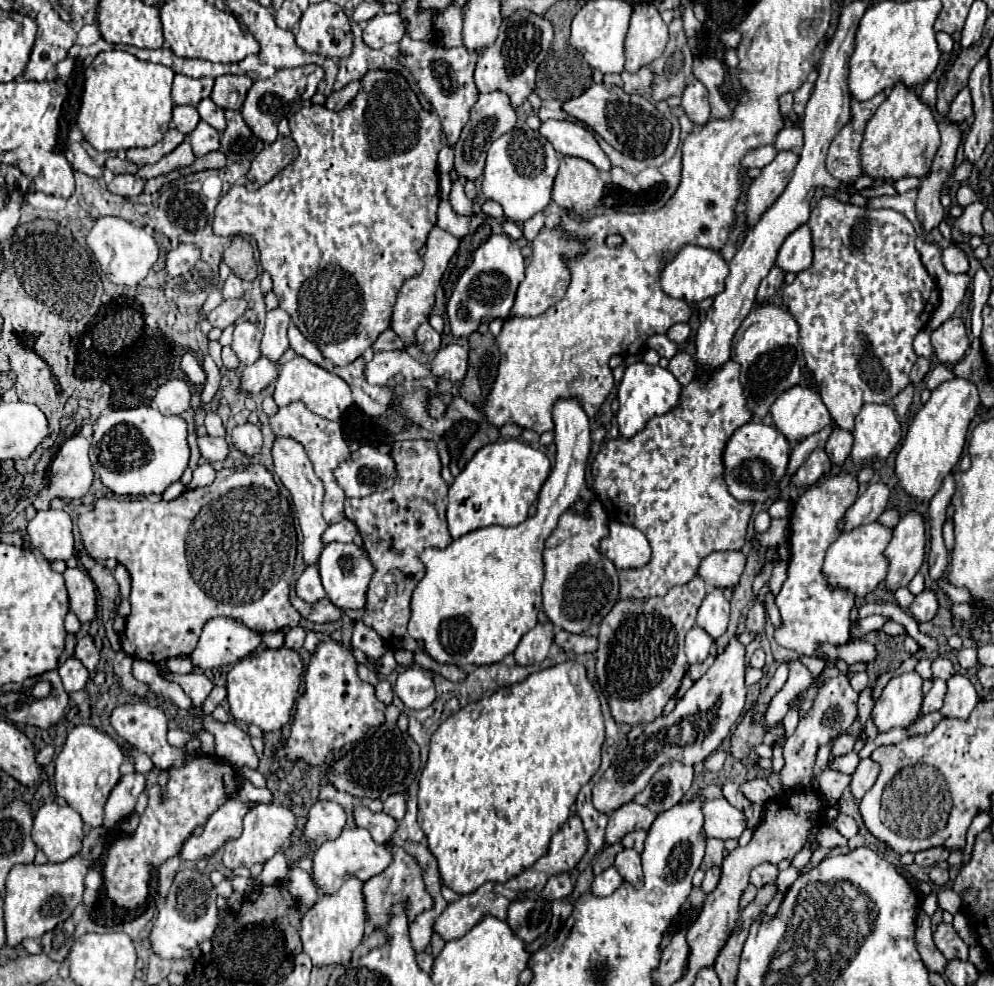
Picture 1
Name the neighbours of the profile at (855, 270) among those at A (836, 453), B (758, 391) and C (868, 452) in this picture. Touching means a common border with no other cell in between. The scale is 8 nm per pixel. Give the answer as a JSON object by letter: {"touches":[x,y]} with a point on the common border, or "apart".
{"A":{"touches":[842,429]},"B":{"touches":[798,334]},"C":{"touches":[860,409]}}

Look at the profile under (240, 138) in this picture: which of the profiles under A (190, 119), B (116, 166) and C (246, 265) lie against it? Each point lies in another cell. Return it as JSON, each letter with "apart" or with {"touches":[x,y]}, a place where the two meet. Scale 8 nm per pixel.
{"A":"apart","B":"apart","C":"apart"}

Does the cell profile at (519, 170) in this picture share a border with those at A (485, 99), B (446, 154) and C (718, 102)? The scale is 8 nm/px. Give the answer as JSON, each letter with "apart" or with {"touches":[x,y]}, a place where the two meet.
{"A":{"touches":[491,144]},"B":"apart","C":"apart"}

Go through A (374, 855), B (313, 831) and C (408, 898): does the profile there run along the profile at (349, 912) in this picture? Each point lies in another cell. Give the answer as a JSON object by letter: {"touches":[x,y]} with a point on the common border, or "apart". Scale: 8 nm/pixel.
{"A":{"touches":[342,884]},"B":"apart","C":{"touches":[365,903]}}

